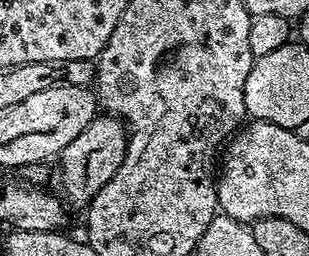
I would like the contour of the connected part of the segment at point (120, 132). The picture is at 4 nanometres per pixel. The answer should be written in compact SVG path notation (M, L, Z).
M98 114L91 122L87 122L87 127L80 132L79 138L73 139L59 157L59 163L61 163L60 195L70 205L88 205L89 201L95 198L95 194L99 194L99 190L107 186L111 178L115 178L115 170L123 166L128 141L129 134L125 121L118 117Z

